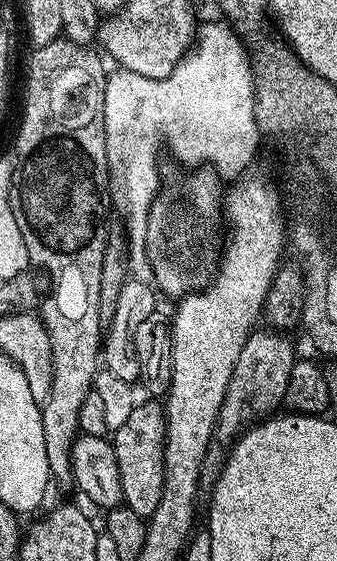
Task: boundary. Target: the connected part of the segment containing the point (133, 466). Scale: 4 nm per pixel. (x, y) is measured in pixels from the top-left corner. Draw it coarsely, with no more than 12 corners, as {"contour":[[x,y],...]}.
{"contour":[[141,401],[111,439],[123,505],[145,520],[162,500],[161,403]]}

